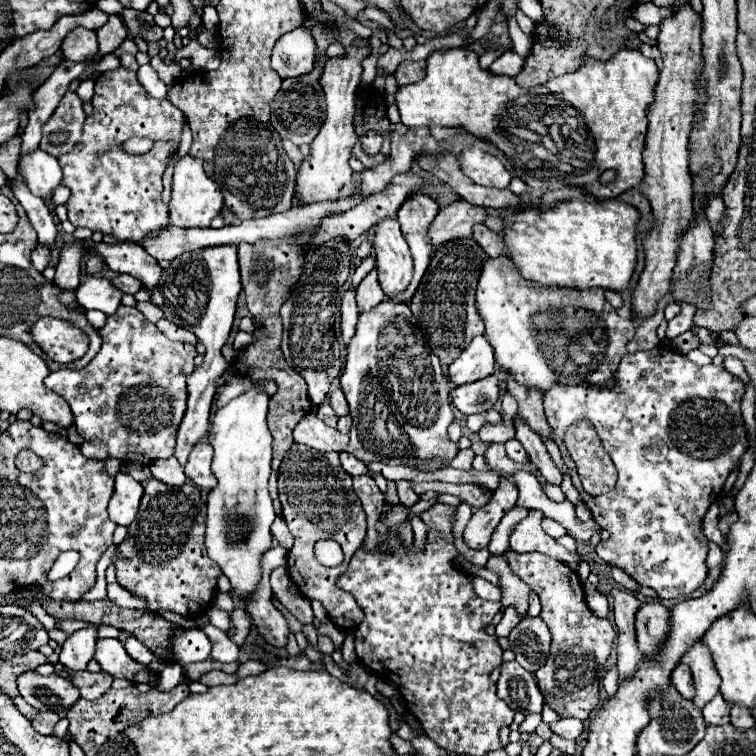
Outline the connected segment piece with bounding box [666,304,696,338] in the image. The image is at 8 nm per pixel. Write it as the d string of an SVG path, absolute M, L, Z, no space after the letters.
M682 304L682 312L676 316L676 318L672 318L670 322L668 322L668 330L666 330L666 338L676 338L676 336L680 336L680 334L684 334L684 332L688 332L690 328L692 328L692 318L694 318L694 308L692 306L688 306L688 304Z

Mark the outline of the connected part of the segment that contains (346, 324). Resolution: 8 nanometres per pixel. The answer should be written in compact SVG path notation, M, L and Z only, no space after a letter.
M348 288L342 296L340 302L340 312L342 312L342 338L348 342L352 338L352 332L356 330L356 320L358 320L358 306L356 306L356 292L354 288Z

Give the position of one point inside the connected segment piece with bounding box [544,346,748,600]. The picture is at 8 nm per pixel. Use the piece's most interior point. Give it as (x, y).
(674, 430)

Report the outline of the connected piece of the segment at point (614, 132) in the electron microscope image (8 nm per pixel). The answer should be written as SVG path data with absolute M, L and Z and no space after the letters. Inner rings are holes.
M620 50L620 54L608 62L588 60L588 64L584 64L578 72L546 82L548 92L560 92L560 100L564 100L568 108L576 108L580 120L584 120L584 128L588 128L592 140L596 140L594 174L584 176L574 188L584 188L584 192L594 198L616 198L642 182L642 150L648 128L646 112L654 102L658 74L654 60L642 56L640 50ZM606 170L616 172L612 184L600 184L600 174Z

